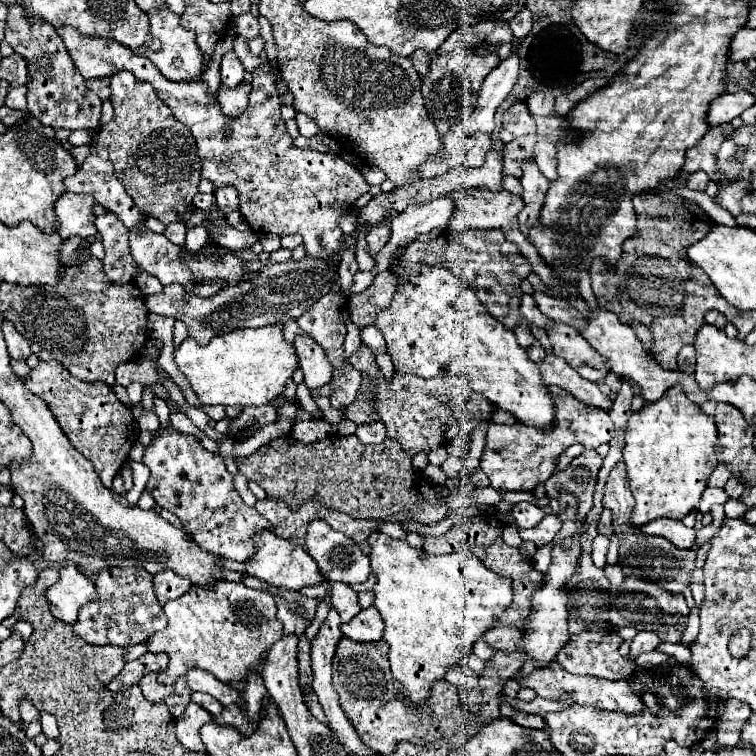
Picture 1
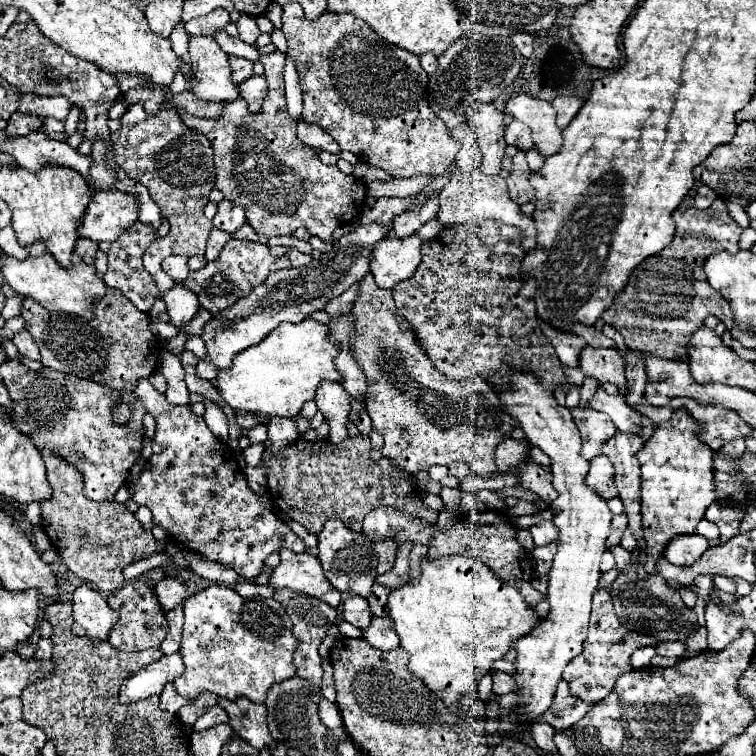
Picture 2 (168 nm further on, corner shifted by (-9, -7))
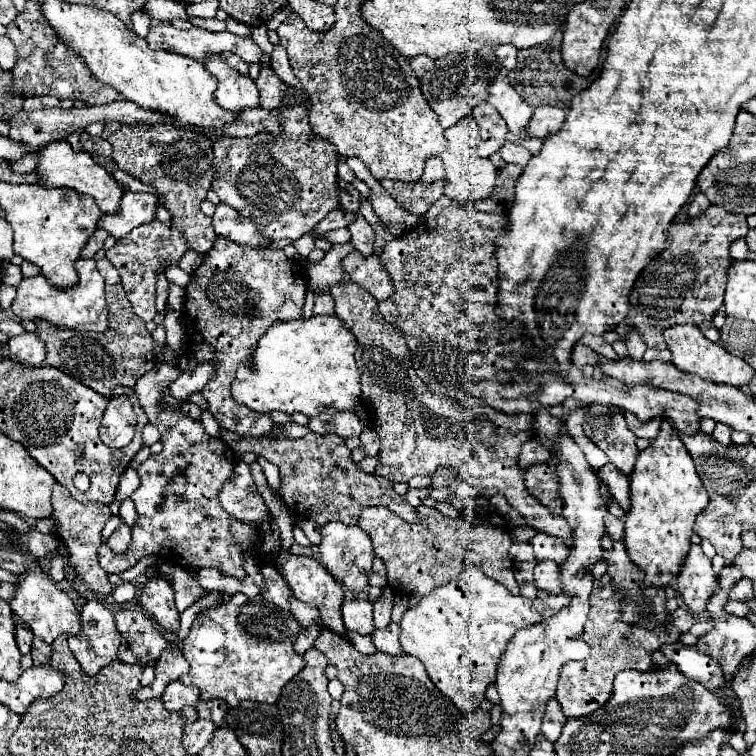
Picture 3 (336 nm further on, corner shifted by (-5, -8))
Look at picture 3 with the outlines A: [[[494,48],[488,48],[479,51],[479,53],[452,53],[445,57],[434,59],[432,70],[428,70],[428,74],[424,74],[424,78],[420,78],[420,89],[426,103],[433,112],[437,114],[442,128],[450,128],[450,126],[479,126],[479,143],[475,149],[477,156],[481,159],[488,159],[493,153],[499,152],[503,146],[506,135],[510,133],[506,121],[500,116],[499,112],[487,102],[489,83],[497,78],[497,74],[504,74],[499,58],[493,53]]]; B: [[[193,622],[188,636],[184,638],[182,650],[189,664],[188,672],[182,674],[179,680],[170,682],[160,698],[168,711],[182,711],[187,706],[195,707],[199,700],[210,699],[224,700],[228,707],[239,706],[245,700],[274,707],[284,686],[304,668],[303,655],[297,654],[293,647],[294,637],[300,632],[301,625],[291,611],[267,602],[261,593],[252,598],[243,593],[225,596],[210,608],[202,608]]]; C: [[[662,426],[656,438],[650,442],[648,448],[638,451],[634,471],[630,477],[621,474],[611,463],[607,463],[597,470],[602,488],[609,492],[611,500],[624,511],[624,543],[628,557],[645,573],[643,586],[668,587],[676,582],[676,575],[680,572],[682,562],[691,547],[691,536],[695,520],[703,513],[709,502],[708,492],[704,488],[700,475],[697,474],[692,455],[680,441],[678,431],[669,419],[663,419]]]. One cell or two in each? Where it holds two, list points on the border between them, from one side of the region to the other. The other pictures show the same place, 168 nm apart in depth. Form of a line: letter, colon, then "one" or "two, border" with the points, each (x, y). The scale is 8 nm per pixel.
A: two, border (486, 102), (482, 101), (476, 105), (453, 125)
B: two, border (178, 681), (185, 685), (194, 686), (199, 691), (201, 699)
C: two, border (630, 477), (630, 505), (624, 518)

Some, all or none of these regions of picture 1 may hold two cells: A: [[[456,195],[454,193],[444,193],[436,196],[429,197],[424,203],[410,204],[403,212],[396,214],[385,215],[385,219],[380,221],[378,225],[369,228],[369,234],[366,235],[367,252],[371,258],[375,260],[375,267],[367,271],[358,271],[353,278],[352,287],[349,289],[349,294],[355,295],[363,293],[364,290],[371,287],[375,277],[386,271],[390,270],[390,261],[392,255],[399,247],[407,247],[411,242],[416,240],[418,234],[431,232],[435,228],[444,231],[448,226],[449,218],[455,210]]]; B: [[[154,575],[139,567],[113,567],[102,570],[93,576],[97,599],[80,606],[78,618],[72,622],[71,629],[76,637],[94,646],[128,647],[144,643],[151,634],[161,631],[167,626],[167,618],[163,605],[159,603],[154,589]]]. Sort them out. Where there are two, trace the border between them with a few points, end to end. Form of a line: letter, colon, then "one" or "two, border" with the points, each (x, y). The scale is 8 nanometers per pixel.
A: two, border (393, 214), (389, 220), (389, 237), (379, 249), (374, 259)
B: one

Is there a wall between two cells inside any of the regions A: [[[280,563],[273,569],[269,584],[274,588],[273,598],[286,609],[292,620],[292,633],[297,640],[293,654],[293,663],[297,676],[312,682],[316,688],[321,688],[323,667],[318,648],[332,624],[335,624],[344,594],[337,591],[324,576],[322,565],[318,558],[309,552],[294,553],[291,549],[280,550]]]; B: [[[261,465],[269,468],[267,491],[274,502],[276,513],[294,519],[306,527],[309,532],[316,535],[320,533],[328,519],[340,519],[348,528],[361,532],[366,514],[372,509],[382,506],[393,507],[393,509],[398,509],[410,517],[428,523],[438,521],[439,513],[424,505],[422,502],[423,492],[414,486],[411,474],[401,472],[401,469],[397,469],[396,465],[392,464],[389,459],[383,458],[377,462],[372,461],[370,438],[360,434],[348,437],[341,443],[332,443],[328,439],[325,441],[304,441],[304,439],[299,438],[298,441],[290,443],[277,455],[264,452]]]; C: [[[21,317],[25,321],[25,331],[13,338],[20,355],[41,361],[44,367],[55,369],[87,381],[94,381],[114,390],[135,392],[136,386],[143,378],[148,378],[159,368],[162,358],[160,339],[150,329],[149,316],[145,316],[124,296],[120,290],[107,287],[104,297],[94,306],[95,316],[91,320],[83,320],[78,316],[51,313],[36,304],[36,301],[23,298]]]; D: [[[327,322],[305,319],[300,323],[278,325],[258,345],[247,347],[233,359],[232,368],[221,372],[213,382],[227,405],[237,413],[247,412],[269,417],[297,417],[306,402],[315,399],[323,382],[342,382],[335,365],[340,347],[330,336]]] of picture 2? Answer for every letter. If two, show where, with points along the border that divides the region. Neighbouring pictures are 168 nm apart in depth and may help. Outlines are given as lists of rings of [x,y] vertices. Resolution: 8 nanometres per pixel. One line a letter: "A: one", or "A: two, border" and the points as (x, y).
A: two, border (274, 589), (288, 587), (294, 591), (319, 598), (338, 609)
B: one
C: two, border (25, 330), (33, 338), (41, 360)
D: one

